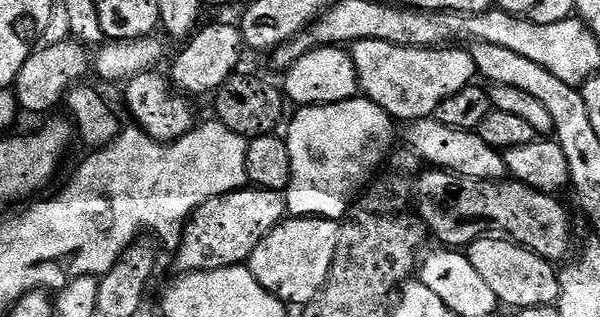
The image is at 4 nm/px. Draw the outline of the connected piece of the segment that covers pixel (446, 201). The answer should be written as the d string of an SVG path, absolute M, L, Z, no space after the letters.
M431 168L420 173L415 183L413 199L419 221L430 231L434 241L436 238L444 247L467 248L478 238L506 240L515 242L525 247L526 250L532 250L537 256L541 256L552 264L562 263L568 257L566 254L571 250L571 218L559 201L556 195L542 194L514 180L478 182L475 178L461 178L458 174L438 168Z

